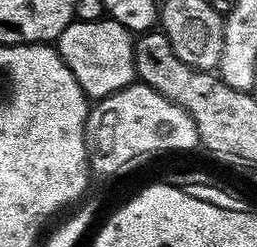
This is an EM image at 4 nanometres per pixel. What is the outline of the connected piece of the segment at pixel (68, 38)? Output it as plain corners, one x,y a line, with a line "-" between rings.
103,17
94,22
74,20
60,33
54,45
87,98
97,101
135,82
133,40
133,34
126,27
114,19

